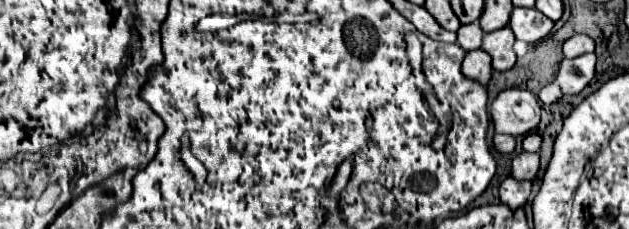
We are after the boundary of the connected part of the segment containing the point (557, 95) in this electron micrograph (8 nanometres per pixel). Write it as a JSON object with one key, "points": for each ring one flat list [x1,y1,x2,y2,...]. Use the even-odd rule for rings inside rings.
{"points":[[547,84,547,86,543,86,539,92,537,92,537,100,539,102,543,102,543,104,553,104,553,102,557,102,557,100,561,100,563,98,563,94,559,92,559,86,557,84]]}

